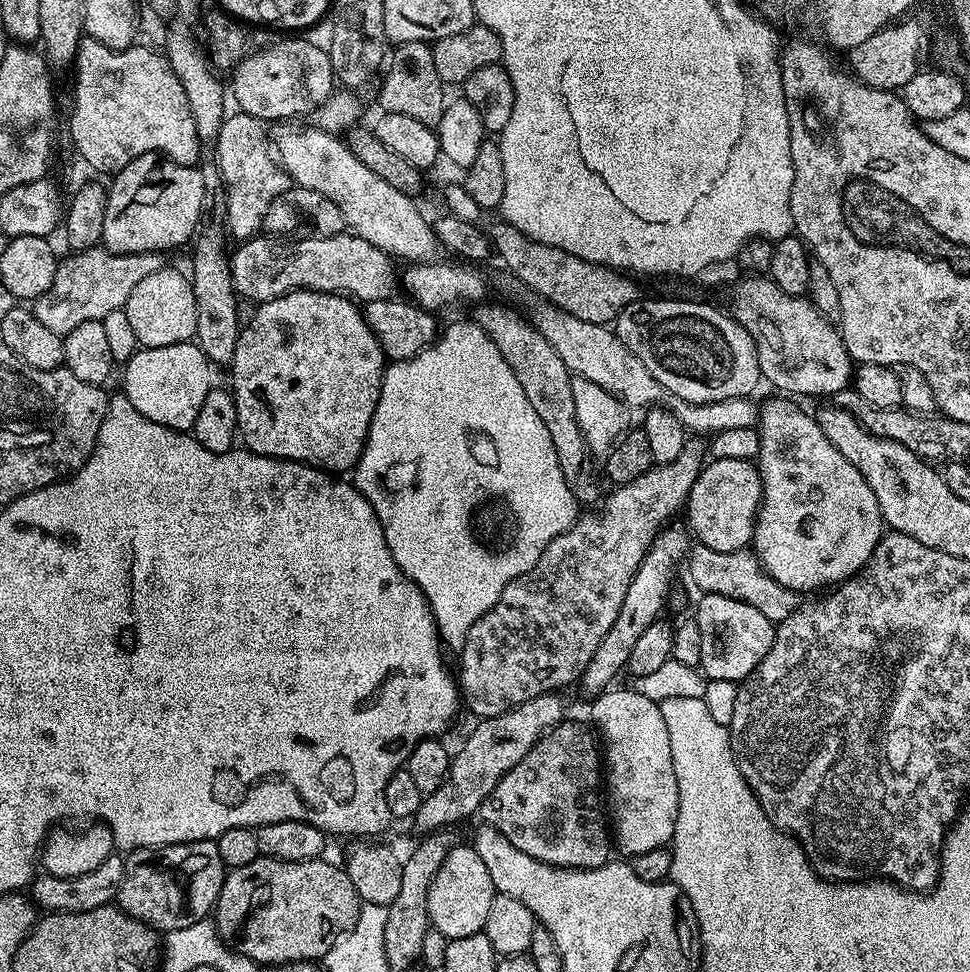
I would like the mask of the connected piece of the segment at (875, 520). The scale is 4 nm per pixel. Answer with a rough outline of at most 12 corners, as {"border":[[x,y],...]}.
{"border":[[795,399],[758,408],[750,548],[797,594],[860,571],[874,490]]}

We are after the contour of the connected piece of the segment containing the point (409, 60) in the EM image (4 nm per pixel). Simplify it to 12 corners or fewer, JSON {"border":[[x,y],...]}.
{"border":[[427,43],[391,49],[384,112],[439,124],[446,88]]}

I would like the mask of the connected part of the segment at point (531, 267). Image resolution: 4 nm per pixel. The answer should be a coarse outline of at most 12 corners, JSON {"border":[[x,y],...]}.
{"border":[[482,231],[529,292],[611,325],[641,299],[631,275],[531,240]]}

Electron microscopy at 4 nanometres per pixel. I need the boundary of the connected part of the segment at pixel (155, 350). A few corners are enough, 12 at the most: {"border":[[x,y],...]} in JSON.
{"border":[[194,342],[140,348],[123,395],[143,417],[191,431],[212,387]]}

